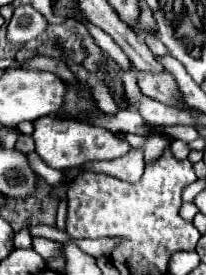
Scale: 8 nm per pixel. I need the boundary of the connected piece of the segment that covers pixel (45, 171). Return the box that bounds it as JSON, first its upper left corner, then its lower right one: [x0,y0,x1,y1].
[27,153,64,187]

